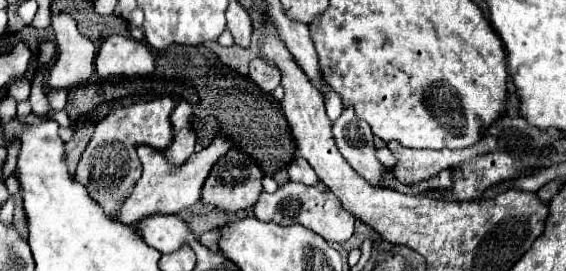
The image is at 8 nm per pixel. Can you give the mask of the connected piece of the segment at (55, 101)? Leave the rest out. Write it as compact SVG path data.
M51 89L47 94L50 107L55 110L63 110L67 104L67 96L66 89Z

